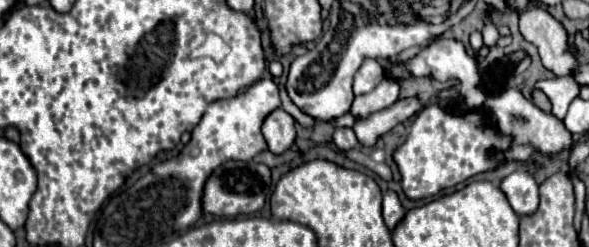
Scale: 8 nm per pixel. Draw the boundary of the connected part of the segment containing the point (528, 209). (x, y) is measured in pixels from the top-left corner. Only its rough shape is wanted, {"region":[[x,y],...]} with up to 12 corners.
{"region":[[525,171],[503,179],[517,215],[533,215],[539,207],[539,185]]}

